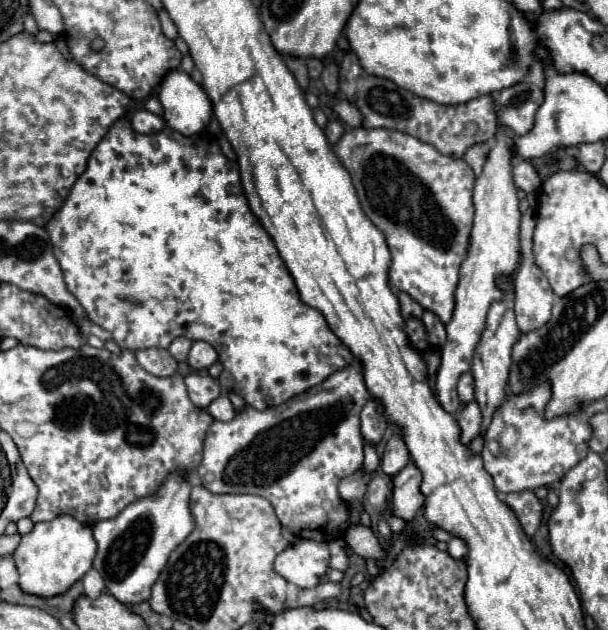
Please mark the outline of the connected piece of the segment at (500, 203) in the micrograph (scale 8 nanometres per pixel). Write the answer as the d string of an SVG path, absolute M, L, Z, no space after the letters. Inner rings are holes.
M498 134L496 144L492 146L488 160L484 164L482 174L474 182L474 226L470 232L470 244L466 252L466 260L460 266L460 280L456 288L456 306L452 320L446 324L446 344L442 346L440 368L436 372L436 400L446 412L456 414L460 408L460 400L456 394L456 384L460 374L470 370L470 362L480 342L480 334L486 326L488 306L504 298L504 290L496 284L498 276L512 278L518 262L520 262L520 210L518 210L518 194L512 182L512 138L508 134Z

